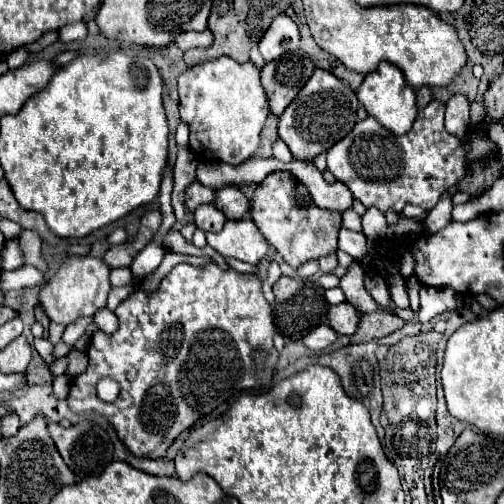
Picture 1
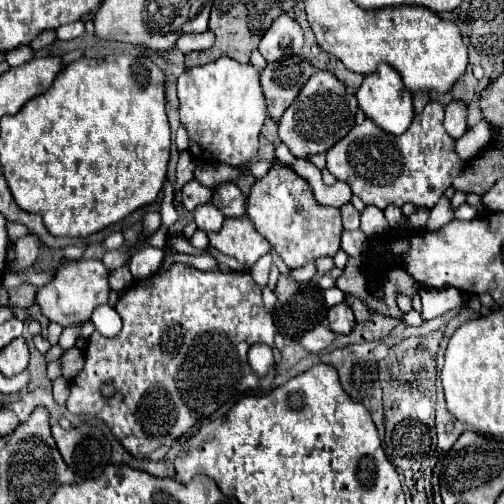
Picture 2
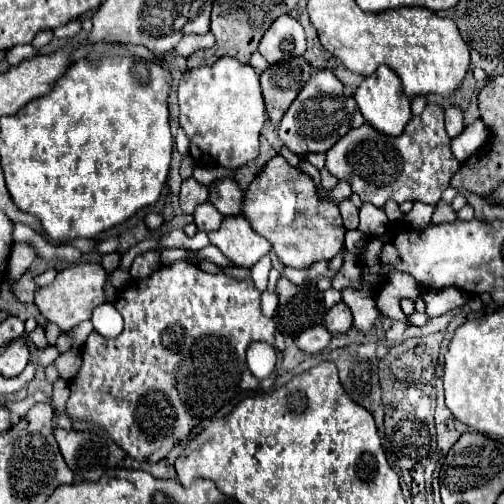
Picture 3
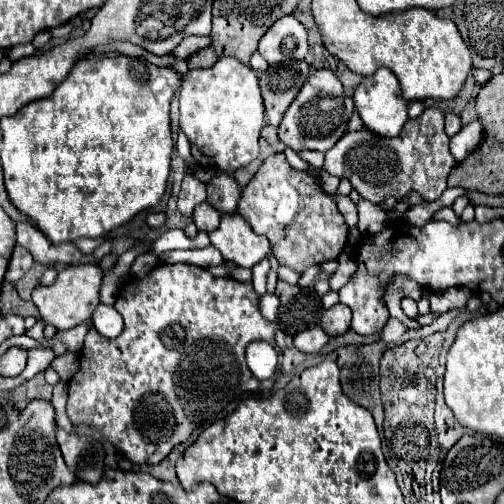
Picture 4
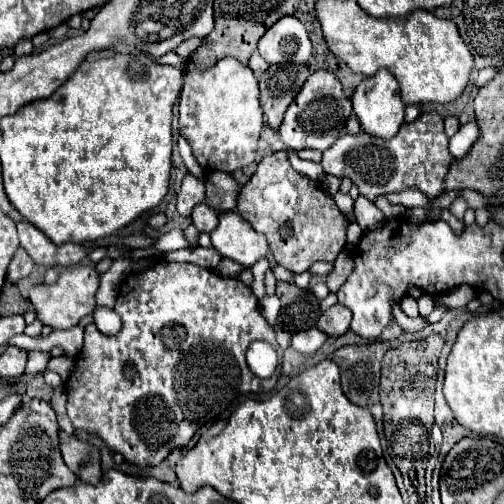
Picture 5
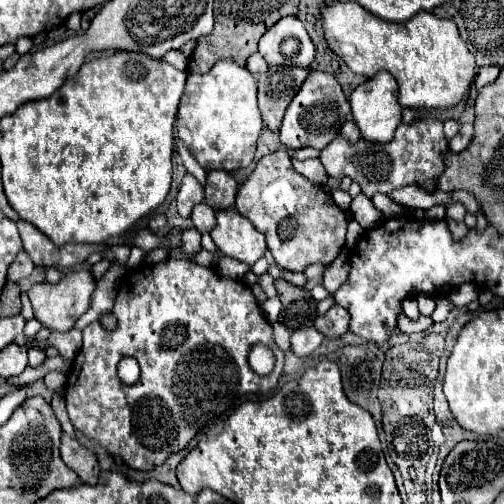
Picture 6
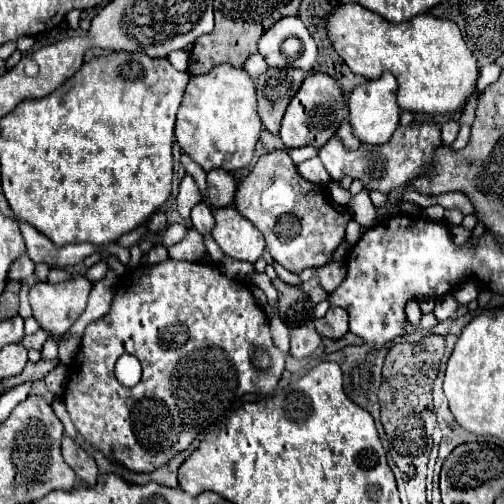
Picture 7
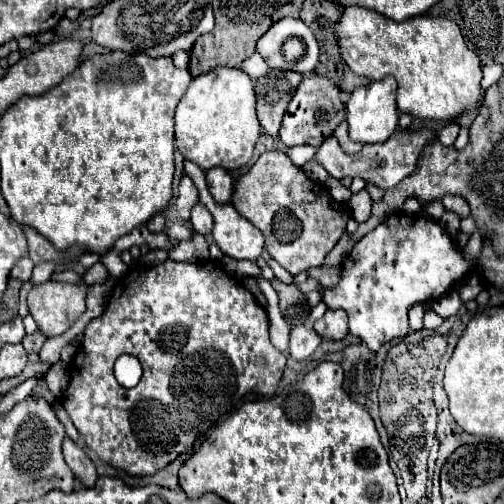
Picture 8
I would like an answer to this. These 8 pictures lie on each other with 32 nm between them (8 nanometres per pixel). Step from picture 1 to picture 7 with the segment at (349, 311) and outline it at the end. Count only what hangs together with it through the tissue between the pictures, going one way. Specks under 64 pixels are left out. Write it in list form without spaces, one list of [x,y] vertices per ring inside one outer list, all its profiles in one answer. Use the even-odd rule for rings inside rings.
[[[330,308],[326,316],[316,320],[316,332],[332,340],[342,338],[348,332],[348,312],[342,308]]]

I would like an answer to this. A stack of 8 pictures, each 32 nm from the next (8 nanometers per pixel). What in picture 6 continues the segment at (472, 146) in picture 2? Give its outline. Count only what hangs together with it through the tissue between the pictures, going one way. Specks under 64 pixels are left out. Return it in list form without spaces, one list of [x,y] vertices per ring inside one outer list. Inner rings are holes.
[[[462,124],[460,130],[458,130],[458,134],[454,136],[454,140],[450,140],[449,142],[451,152],[459,153],[463,151],[468,146],[470,138],[472,138],[472,132],[474,132],[472,124]]]

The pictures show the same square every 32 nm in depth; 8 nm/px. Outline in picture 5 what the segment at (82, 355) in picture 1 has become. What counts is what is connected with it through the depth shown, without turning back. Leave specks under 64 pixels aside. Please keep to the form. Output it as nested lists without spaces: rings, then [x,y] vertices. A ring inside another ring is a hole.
[[[68,356],[50,358],[46,370],[54,370],[54,372],[58,372],[66,380],[72,374],[72,370],[74,370],[74,358],[68,358]]]

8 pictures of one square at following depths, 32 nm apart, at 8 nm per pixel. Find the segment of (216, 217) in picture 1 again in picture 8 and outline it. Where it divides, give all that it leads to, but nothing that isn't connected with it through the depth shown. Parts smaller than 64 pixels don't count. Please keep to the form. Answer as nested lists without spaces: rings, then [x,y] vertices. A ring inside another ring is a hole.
[[[200,202],[192,208],[192,218],[190,218],[192,228],[198,234],[210,234],[212,232],[212,214],[206,210],[206,206],[202,206]]]

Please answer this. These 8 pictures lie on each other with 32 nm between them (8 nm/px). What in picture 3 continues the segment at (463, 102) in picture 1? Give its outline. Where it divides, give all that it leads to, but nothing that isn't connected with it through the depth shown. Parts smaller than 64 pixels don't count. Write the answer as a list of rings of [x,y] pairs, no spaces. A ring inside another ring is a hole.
[[[448,108],[446,110],[446,132],[450,138],[458,136],[464,130],[464,122],[462,122],[462,112],[458,108]]]

